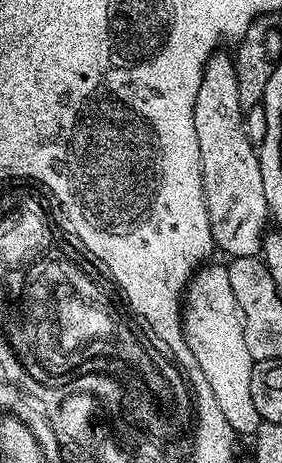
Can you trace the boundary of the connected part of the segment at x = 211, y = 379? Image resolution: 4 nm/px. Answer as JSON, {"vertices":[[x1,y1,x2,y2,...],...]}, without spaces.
{"vertices":[[210,264,195,269,186,285,182,298,182,334,186,340,186,349,192,351,194,363,200,367,200,371,204,371,204,379,208,379,208,387,212,387,212,395,216,395,216,403,224,419,228,419,230,428,238,435,253,435,264,423,260,411,256,411,256,403,252,403,252,367,255,362,252,355,248,355,248,343,244,343,242,314,238,312,236,295,232,295,232,283,228,280,226,265]]}

